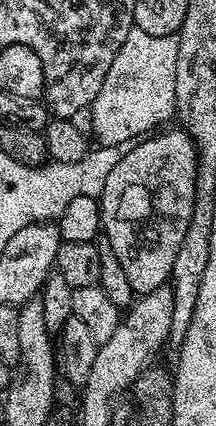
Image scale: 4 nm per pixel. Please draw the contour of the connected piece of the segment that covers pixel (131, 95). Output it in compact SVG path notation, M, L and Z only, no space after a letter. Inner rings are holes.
M137 27L128 31L128 39L124 39L120 51L116 51L116 59L112 59L112 67L108 67L108 75L104 75L104 83L100 83L100 91L88 110L90 125L94 128L94 137L99 146L122 147L127 143L137 142L165 126L165 121L175 116L177 50L177 36L148 35L148 31L140 31Z

